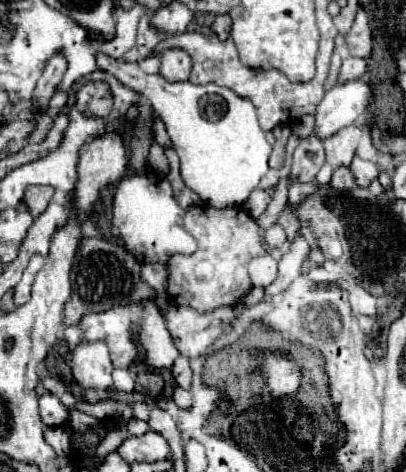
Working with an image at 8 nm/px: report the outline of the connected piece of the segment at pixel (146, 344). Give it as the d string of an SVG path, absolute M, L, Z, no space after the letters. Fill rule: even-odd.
M141 302L141 308L143 318L139 322L139 342L145 348L145 362L153 368L171 368L175 358L179 356L179 350L175 348L163 316L159 310L153 310L149 302Z

